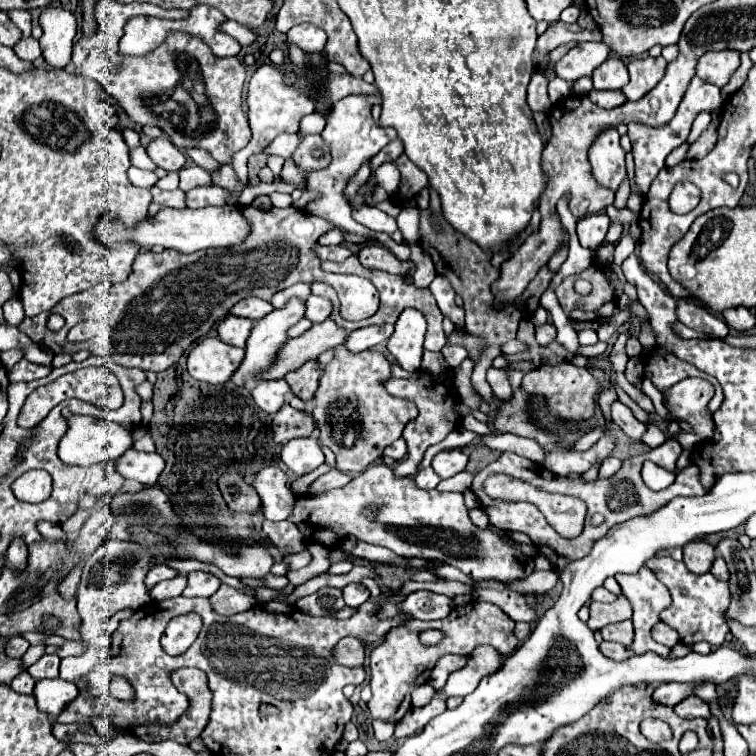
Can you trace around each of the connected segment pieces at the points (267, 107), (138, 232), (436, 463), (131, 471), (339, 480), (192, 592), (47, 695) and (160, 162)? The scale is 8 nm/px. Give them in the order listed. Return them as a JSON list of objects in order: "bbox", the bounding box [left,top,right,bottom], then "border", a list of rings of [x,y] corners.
[{"bbox":[232,63,314,185],"border":[[[266,63],[260,65],[256,73],[252,75],[248,83],[246,103],[248,103],[248,121],[252,129],[252,141],[242,151],[236,151],[236,155],[232,155],[232,169],[236,171],[242,185],[248,183],[248,173],[246,173],[248,157],[252,153],[262,153],[280,133],[296,133],[300,119],[314,111],[314,103],[298,87],[288,87],[288,83],[284,83],[284,73],[276,69],[274,65],[266,65]]]},{"bbox":[96,205,250,253],"border":[[[222,205],[222,207],[202,207],[202,209],[160,209],[154,219],[146,219],[136,229],[120,227],[118,221],[112,221],[110,217],[104,217],[96,225],[96,235],[104,245],[114,245],[116,241],[136,241],[140,247],[152,247],[162,245],[176,249],[180,253],[196,253],[200,249],[210,247],[232,247],[242,243],[248,237],[250,223],[244,219],[240,205]]]},{"bbox":[432,449,468,479],"border":[[[450,449],[450,451],[440,451],[432,459],[432,469],[440,479],[448,479],[460,471],[464,471],[468,463],[468,455],[460,449]]]},{"bbox":[116,449,164,485],"border":[[[128,449],[116,461],[116,471],[124,479],[134,479],[142,485],[154,485],[164,469],[164,459],[158,453],[140,453]]]},{"bbox":[308,469,352,493],"border":[[[332,469],[332,471],[328,471],[326,475],[318,477],[318,479],[310,485],[310,491],[308,491],[308,493],[320,493],[320,491],[344,487],[346,483],[350,483],[350,479],[352,479],[352,475],[342,473],[342,471],[338,471],[338,469]]]},{"bbox":[182,571,222,597],"border":[[[194,571],[188,573],[188,585],[182,591],[184,597],[210,597],[216,593],[216,589],[222,585],[222,581],[206,571]]]},{"bbox":[34,679,78,715],"border":[[[44,679],[38,681],[34,687],[38,709],[48,715],[58,715],[76,695],[78,695],[78,687],[62,679]]]},{"bbox":[146,137,186,171],"border":[[[164,137],[150,141],[150,145],[146,147],[146,153],[164,171],[180,171],[186,163],[184,153]]]}]

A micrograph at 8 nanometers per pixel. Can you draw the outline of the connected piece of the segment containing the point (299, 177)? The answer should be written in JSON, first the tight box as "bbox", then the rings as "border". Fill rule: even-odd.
{"bbox":[280,95,411,261],"border":[[[350,95],[350,97],[344,97],[340,99],[338,103],[332,105],[332,111],[328,113],[326,117],[326,129],[322,131],[322,139],[326,141],[326,145],[330,147],[330,153],[332,153],[332,161],[328,167],[320,169],[320,171],[312,171],[312,175],[304,175],[304,171],[300,171],[300,167],[296,167],[296,163],[292,163],[292,159],[286,159],[284,163],[284,169],[280,173],[280,177],[286,181],[286,183],[292,183],[292,185],[298,185],[298,183],[306,183],[304,185],[304,191],[318,191],[320,193],[320,199],[316,201],[310,201],[306,205],[306,211],[310,215],[316,215],[316,217],[322,217],[326,219],[328,223],[336,225],[336,227],[342,227],[346,229],[348,233],[352,235],[360,235],[360,237],[372,237],[372,241],[388,247],[388,249],[396,255],[396,257],[402,261],[409,259],[411,250],[407,244],[397,244],[388,233],[374,233],[370,229],[366,229],[364,225],[356,223],[352,219],[352,211],[350,211],[350,205],[344,197],[344,189],[348,185],[348,181],[358,173],[358,169],[362,167],[362,163],[366,163],[370,157],[374,157],[386,143],[394,141],[396,139],[396,131],[394,129],[382,129],[378,127],[378,123],[372,119],[370,115],[370,107],[372,107],[372,97],[366,97],[366,95]]]}

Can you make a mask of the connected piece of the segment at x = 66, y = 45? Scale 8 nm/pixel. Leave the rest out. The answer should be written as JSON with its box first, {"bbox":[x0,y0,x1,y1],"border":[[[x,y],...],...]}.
{"bbox":[38,5,76,69],"border":[[[48,5],[48,7],[42,9],[38,21],[40,21],[40,27],[42,27],[42,31],[44,31],[42,37],[40,37],[42,57],[44,57],[46,63],[52,65],[52,67],[58,67],[58,69],[66,67],[68,61],[70,61],[70,57],[72,57],[72,39],[74,39],[74,35],[76,35],[76,19],[74,19],[74,15],[72,15],[68,9],[64,9],[64,7]]]}

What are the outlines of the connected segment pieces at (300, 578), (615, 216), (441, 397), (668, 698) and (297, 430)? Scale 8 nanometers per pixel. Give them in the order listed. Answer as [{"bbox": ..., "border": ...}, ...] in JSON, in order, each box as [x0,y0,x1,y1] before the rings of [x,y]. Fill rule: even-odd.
[{"bbox":[286,543,330,587],"border":[[[310,543],[308,549],[312,553],[312,561],[306,567],[298,569],[298,571],[288,571],[288,575],[286,575],[294,587],[300,585],[300,583],[304,583],[304,581],[308,581],[308,579],[312,579],[312,577],[316,577],[316,575],[320,575],[320,573],[326,573],[328,567],[330,567],[328,547]]]},{"bbox":[606,204,638,225],"border":[[[613,204],[606,208],[606,214],[609,216],[611,222],[618,221],[623,225],[630,225],[632,222],[638,220],[638,216],[636,216],[628,207],[619,210]]]},{"bbox":[384,371,460,477],"border":[[[416,371],[414,377],[410,379],[398,379],[398,377],[390,377],[384,381],[384,387],[390,395],[394,397],[400,397],[400,399],[408,399],[408,401],[414,401],[416,407],[418,407],[418,417],[412,419],[412,423],[408,423],[408,427],[404,427],[402,431],[402,439],[406,441],[408,445],[408,455],[406,459],[402,459],[396,467],[394,467],[394,473],[404,477],[404,475],[414,475],[418,473],[418,465],[424,457],[424,451],[434,445],[434,443],[440,443],[442,439],[446,439],[446,435],[450,431],[454,431],[458,425],[460,425],[460,415],[456,411],[456,405],[458,405],[458,393],[452,385],[452,377],[450,377],[450,371],[444,371],[444,373],[426,373],[426,371]]]},{"bbox":[654,683,696,705],"border":[[[662,683],[656,691],[654,691],[654,699],[656,703],[664,703],[664,705],[676,705],[680,703],[686,695],[692,693],[692,687],[696,683]]]},{"bbox":[272,403,314,443],"border":[[[286,403],[272,417],[272,431],[276,443],[284,443],[294,437],[310,437],[314,431],[314,421],[308,411],[298,411]]]}]

